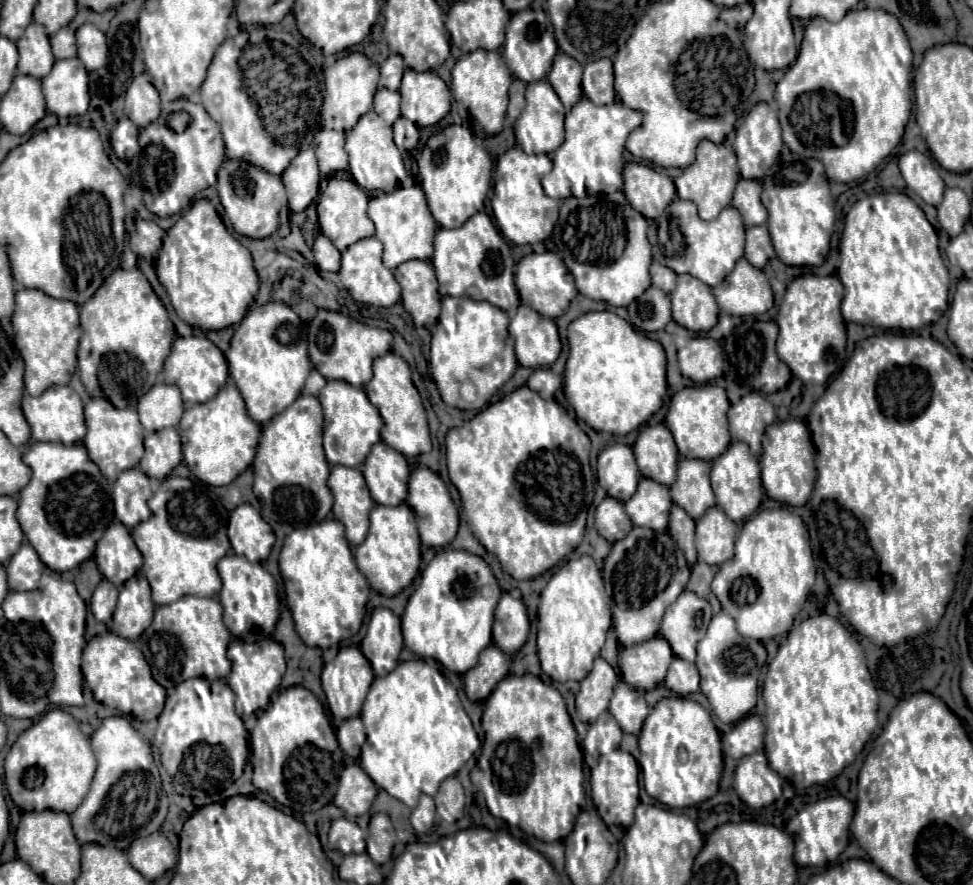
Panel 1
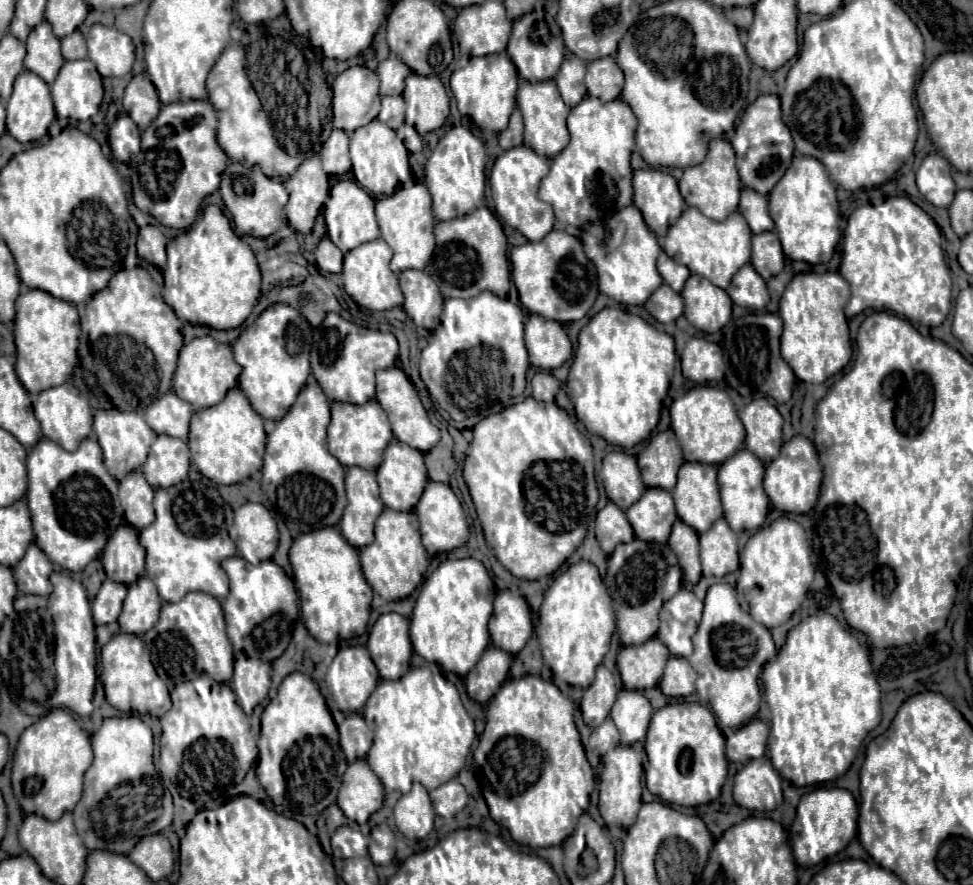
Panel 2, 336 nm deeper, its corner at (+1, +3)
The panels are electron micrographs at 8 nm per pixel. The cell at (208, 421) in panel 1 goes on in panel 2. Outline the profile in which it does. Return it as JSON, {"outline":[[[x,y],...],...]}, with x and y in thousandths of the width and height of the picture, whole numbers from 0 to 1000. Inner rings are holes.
{"outline":[[[239,438],[223,459],[198,468],[194,506],[202,531],[221,547],[250,545],[268,529],[268,518],[272,513],[270,472],[256,459],[252,445],[246,438]]]}

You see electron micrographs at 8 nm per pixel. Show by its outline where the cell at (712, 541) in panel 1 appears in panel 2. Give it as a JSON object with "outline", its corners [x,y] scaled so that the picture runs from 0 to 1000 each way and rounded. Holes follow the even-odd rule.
{"outline":[[[739,585],[731,599],[718,606],[720,612],[720,637],[727,651],[745,651],[760,642],[757,603],[749,599],[745,585]]]}

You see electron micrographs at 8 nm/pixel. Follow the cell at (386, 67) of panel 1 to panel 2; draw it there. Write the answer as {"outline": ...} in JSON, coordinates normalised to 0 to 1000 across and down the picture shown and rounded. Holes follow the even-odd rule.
{"outline":[[[402,61],[398,68],[394,68],[387,75],[387,86],[392,90],[392,106],[410,108],[416,99],[416,88],[420,81],[422,79],[406,61]]]}

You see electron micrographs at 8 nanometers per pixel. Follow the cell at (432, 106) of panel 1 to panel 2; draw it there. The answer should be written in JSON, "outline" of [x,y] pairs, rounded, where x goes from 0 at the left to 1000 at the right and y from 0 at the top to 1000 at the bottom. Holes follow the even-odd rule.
{"outline":[[[420,84],[414,102],[416,115],[427,118],[427,147],[435,154],[455,142],[461,131],[461,108],[449,86]]]}

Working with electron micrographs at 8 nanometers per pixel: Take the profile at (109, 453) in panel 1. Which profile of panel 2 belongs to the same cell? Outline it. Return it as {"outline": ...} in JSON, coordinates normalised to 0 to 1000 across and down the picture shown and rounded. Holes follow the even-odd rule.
{"outline":[[[120,461],[114,463],[100,463],[98,466],[98,477],[96,477],[96,486],[98,493],[106,506],[106,515],[108,515],[108,527],[112,531],[112,536],[120,542],[128,540],[128,536],[145,529],[145,524],[149,522],[151,513],[153,513],[153,504],[159,499],[161,490],[151,481],[149,472],[141,466],[124,466]]]}

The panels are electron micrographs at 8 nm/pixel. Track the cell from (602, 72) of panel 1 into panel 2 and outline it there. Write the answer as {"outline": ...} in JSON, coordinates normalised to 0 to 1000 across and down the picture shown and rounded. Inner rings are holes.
{"outline":[[[624,63],[624,66],[605,70],[603,84],[601,84],[601,97],[603,97],[605,108],[612,108],[620,115],[636,111],[640,102],[640,84],[632,66]]]}

